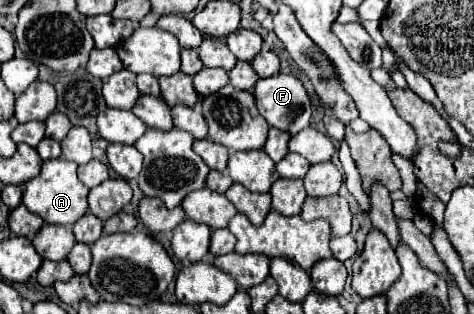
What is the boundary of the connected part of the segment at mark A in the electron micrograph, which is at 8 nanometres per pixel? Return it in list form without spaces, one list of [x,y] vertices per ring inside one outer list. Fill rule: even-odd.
[[[50,159],[42,163],[42,171],[38,177],[30,179],[24,183],[24,195],[22,203],[36,213],[38,217],[44,219],[44,223],[54,223],[54,225],[74,225],[86,211],[88,211],[88,187],[76,177],[78,165],[68,161],[68,159]]]

